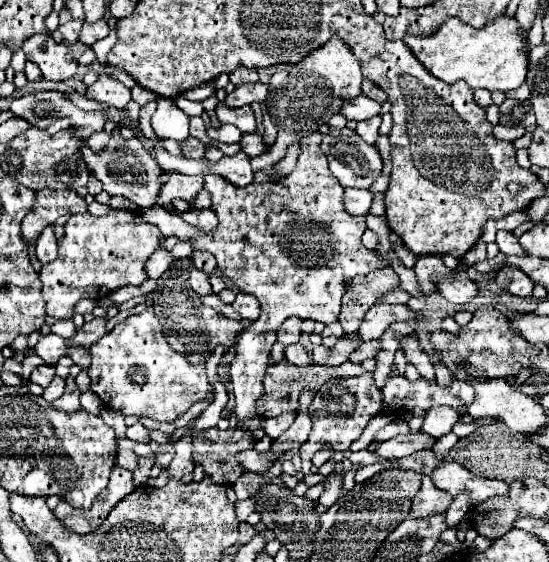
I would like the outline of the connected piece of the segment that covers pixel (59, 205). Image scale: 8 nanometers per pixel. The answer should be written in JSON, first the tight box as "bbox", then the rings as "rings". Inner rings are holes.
{"bbox":[21,187,87,241],"rings":[[[69,187],[65,189],[39,189],[35,191],[35,205],[21,221],[21,235],[23,241],[35,241],[37,235],[61,215],[75,215],[85,213],[87,203]]]}

